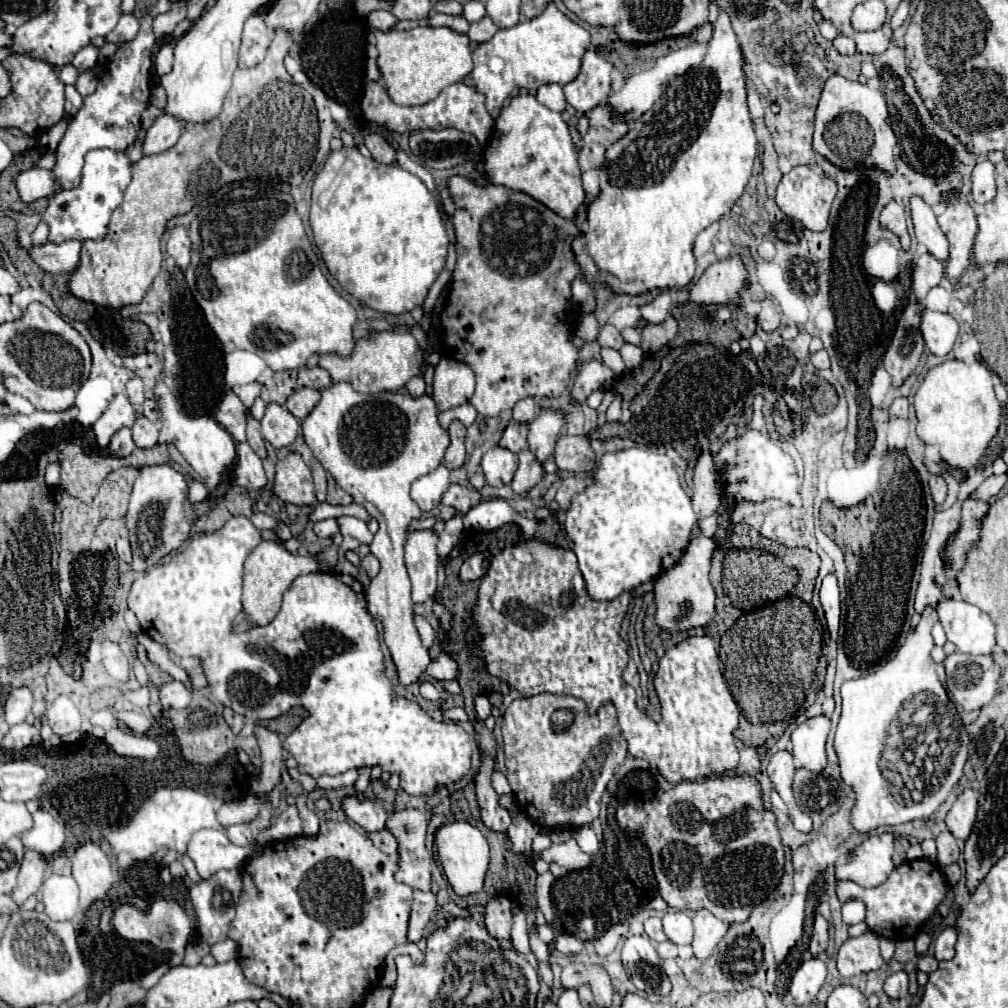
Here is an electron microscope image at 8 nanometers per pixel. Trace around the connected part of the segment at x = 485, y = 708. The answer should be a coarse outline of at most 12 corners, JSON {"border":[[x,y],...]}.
{"border":[[486,695],[475,698],[481,720],[491,716],[491,702]]}

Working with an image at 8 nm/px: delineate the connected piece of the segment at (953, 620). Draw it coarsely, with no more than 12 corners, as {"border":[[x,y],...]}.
{"border":[[937,602],[947,640],[965,654],[991,654],[995,626],[977,606]]}

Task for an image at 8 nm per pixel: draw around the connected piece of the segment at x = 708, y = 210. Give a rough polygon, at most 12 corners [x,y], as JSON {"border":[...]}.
{"border":[[723,10],[607,150],[581,272],[687,286],[757,148]]}

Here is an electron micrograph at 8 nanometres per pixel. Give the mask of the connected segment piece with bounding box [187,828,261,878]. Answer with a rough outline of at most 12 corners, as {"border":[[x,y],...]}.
{"border":[[199,830],[187,856],[201,878],[241,870],[261,852],[235,846],[223,830]]}

